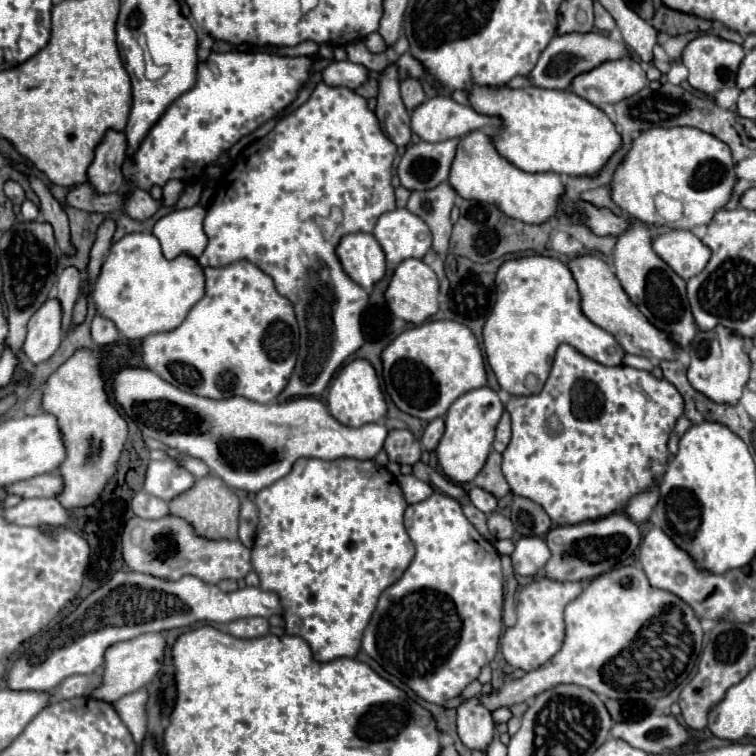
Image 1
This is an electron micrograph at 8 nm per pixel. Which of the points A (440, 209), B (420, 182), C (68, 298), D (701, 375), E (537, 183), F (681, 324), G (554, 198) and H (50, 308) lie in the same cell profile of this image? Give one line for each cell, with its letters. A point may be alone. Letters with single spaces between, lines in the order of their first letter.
A
B
C
D
E G
F
H

